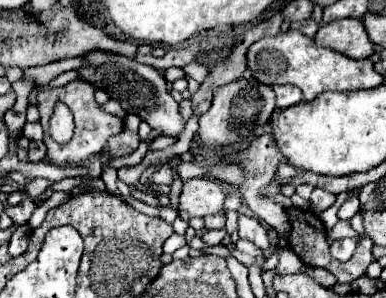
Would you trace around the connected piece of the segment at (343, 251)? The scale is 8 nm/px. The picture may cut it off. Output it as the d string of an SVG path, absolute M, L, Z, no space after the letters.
M341 239L341 241L333 241L331 243L331 255L339 261L347 261L351 259L351 255L355 253L357 247L357 239Z

